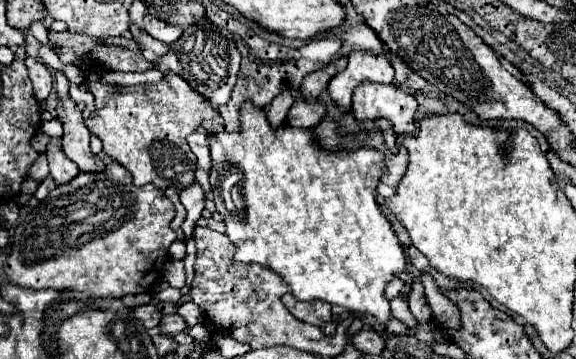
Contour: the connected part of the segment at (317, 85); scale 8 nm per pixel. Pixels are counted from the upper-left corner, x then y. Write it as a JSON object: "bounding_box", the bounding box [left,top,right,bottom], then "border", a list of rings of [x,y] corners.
{"bounding_box":[302,57,348,101],"border":[[[340,57],[340,59],[334,59],[332,63],[328,63],[326,67],[322,67],[322,69],[318,69],[318,71],[306,75],[304,81],[302,81],[304,99],[306,99],[306,101],[314,101],[314,99],[328,87],[330,79],[332,79],[336,73],[344,71],[346,65],[348,65],[348,59],[346,59],[346,57]]]}

